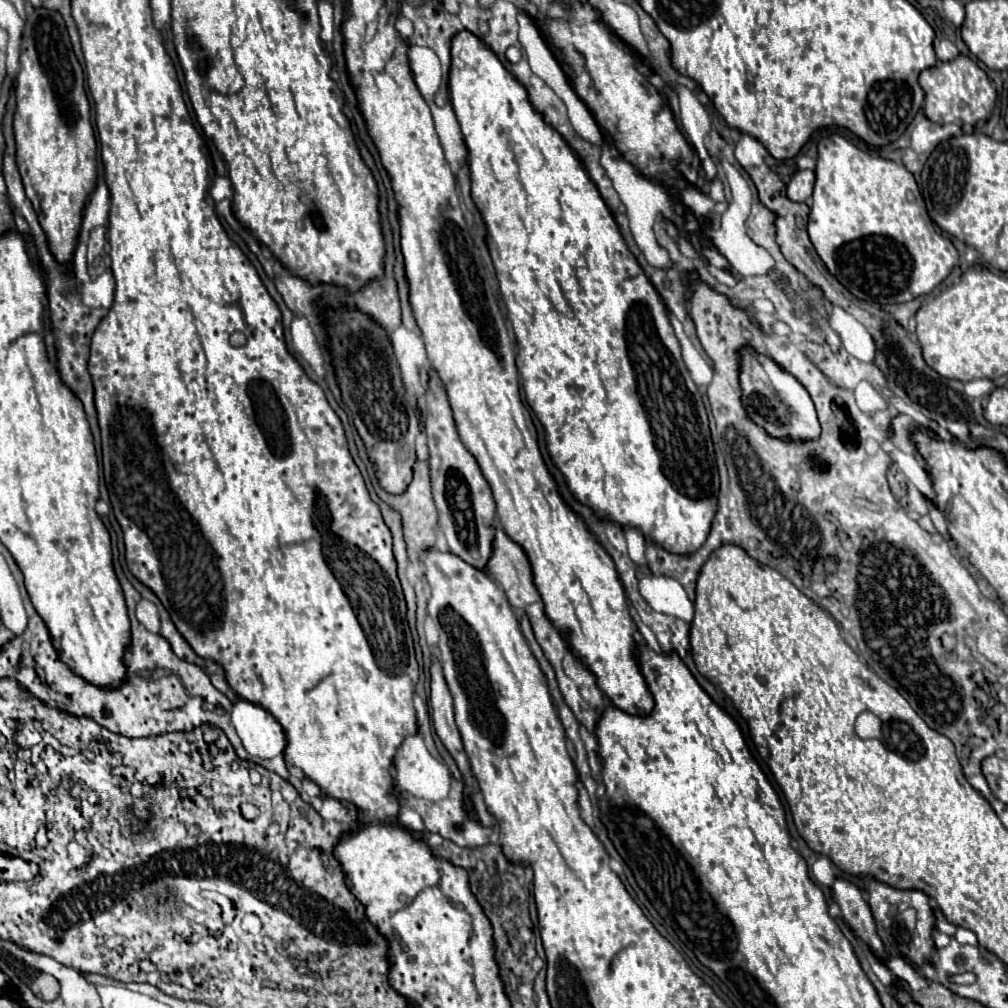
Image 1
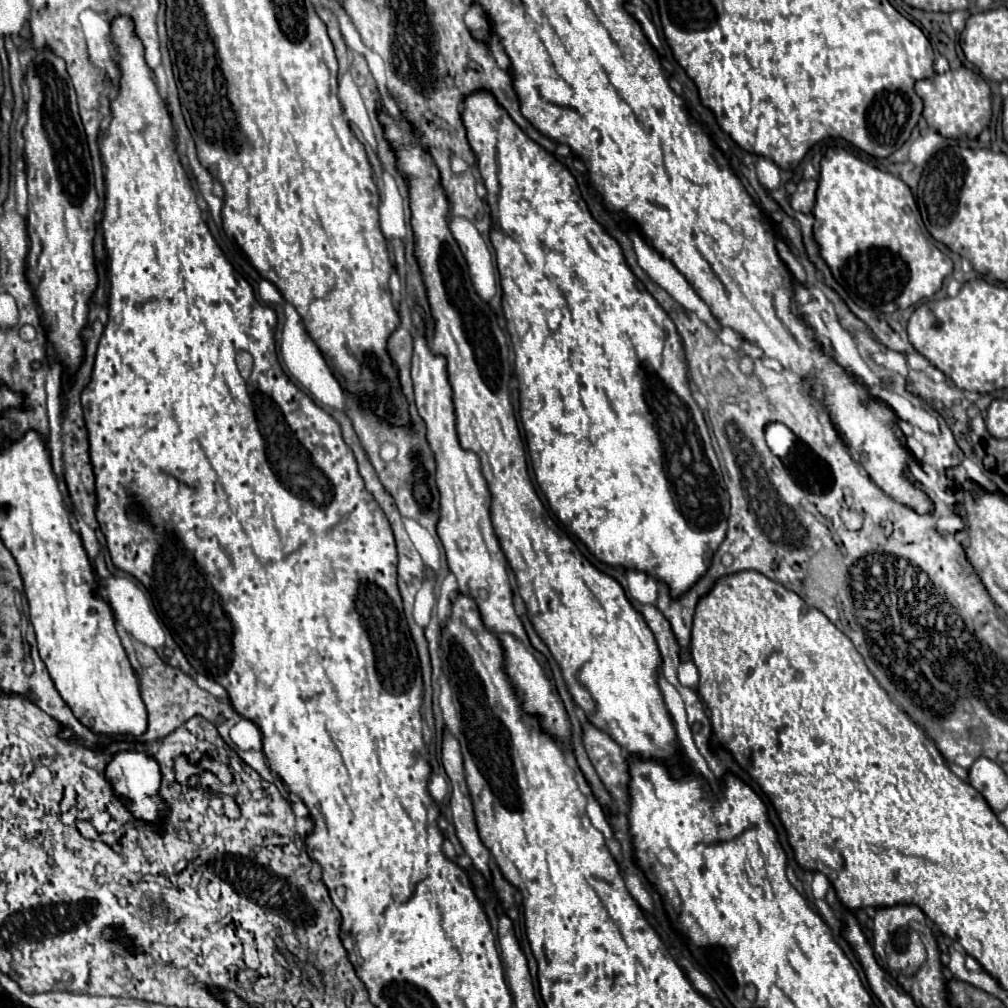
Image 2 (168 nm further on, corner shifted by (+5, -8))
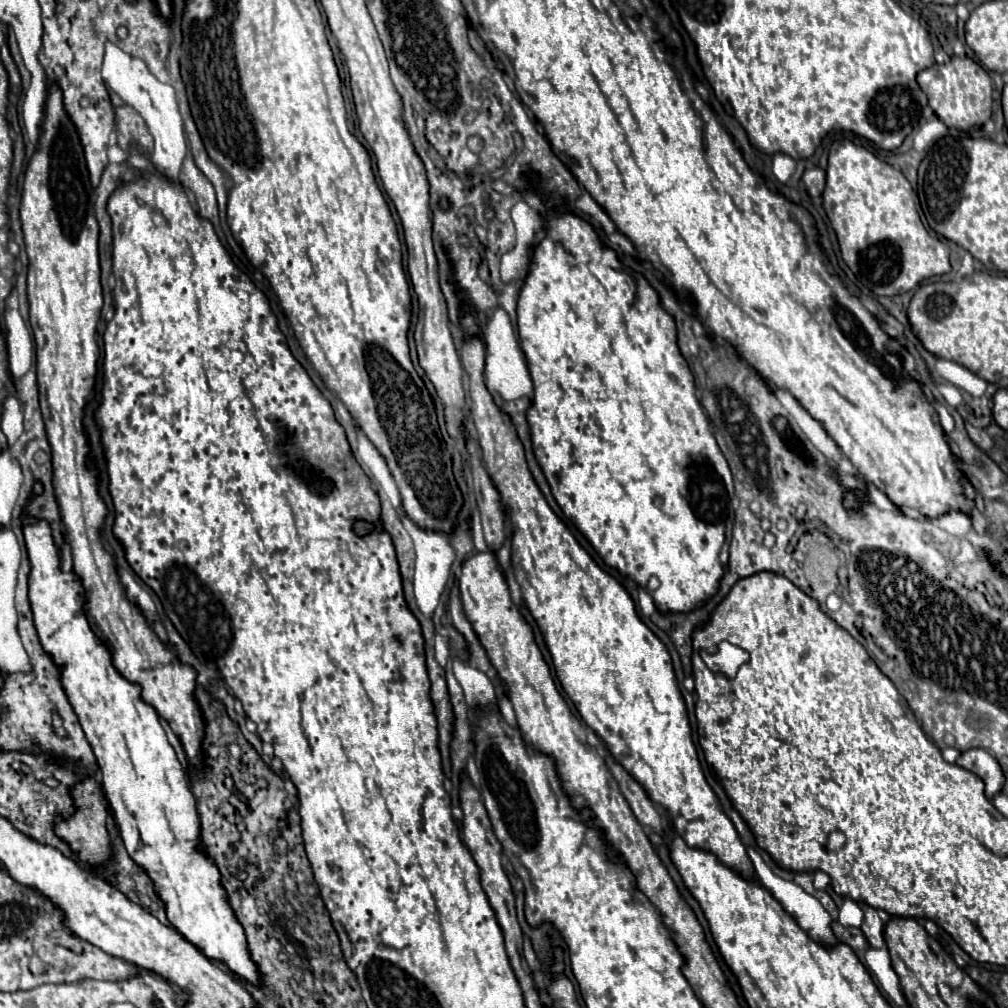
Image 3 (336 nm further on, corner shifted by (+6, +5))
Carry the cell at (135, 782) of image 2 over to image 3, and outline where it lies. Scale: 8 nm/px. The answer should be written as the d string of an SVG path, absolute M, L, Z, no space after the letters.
M25 524L25 544L31 560L29 602L35 610L33 616L37 622L37 632L45 652L49 652L61 668L61 680L67 698L75 714L79 716L81 728L97 756L101 784L115 814L125 850L151 878L155 894L165 902L167 920L183 936L183 940L193 944L207 960L223 962L223 966L229 972L237 974L239 980L249 982L253 986L261 986L263 976L251 958L243 926L239 924L229 904L229 896L221 884L217 864L201 848L201 818L197 812L197 802L189 788L189 782L185 780L185 772L177 760L177 754L167 740L167 734L159 722L155 708L141 700L141 688L137 688L137 684L129 684L129 680L125 680L113 668L109 650L97 640L97 636L93 636L85 620L85 612L81 612L81 588L77 588L77 576L65 574L61 570L59 550L53 544L49 524Z

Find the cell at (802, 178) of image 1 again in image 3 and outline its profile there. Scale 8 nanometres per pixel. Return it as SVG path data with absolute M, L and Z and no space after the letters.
M811 168L803 174L803 182L807 186L807 192L811 198L819 198L825 188L825 171L821 168Z

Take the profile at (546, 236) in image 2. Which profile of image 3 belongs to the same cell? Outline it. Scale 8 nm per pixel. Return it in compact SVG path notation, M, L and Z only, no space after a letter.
M547 210L545 228L547 228L547 238L535 246L533 262L517 302L517 330L521 338L521 348L527 358L529 374L535 386L535 400L527 410L527 420L531 426L531 438L533 438L533 450L537 462L541 464L545 478L551 486L551 492L557 504L561 506L561 510L565 512L565 516L583 532L583 536L591 542L591 546L607 566L617 568L621 574L635 580L641 588L647 588L649 578L657 576L661 584L657 590L651 592L651 598L659 612L663 614L693 612L715 596L721 578L729 570L729 544L725 544L725 540L727 536L731 536L731 528L735 522L735 514L733 514L735 490L733 490L729 464L711 434L709 420L707 416L703 416L701 404L697 402L693 374L689 372L689 366L685 364L679 352L673 318L657 304L657 294L653 288L635 286L635 278L625 268L621 268L617 254L603 246L603 242L599 240L597 232L591 228L589 222L585 222L575 214L555 214Z

